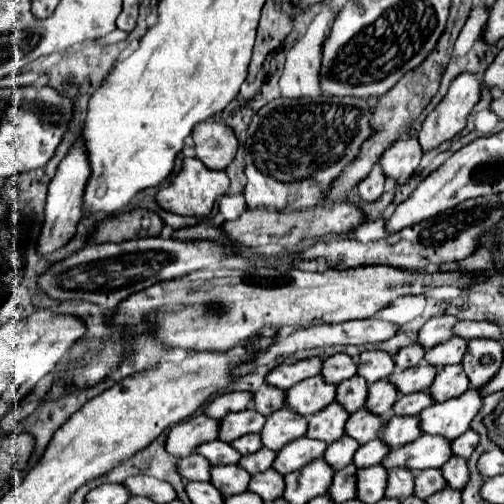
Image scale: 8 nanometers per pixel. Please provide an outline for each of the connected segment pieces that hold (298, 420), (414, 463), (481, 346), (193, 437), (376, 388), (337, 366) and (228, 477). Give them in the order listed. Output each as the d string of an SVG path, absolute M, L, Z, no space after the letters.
M288 408L276 410L266 418L266 424L260 432L262 446L278 452L286 442L306 436L306 424L308 420L304 416L298 416Z
M420 436L418 440L390 450L382 466L386 470L392 468L408 468L412 472L426 468L442 468L450 458L450 440L442 440L440 436Z
M468 340L462 368L472 388L480 388L490 382L490 376L498 372L502 364L502 344L498 340Z
M200 414L174 424L166 436L166 452L172 456L188 456L196 446L218 438L218 420Z
M378 380L378 384L372 384L368 388L368 396L366 396L366 410L384 416L392 410L394 400L398 398L398 392L394 388L394 384L390 384L390 380Z
M334 354L322 362L320 376L328 384L340 384L342 380L348 380L354 376L356 362L348 354Z
M230 464L226 468L212 466L210 470L210 484L214 484L216 490L222 492L222 496L232 496L232 494L242 494L248 490L250 474L236 464Z

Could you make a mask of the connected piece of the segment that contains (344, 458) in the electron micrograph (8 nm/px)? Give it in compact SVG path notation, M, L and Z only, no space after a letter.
M342 436L340 440L328 444L328 448L324 452L324 460L334 470L342 470L344 466L348 466L352 462L352 456L356 450L358 450L358 444L354 444L354 440L350 440L348 436Z

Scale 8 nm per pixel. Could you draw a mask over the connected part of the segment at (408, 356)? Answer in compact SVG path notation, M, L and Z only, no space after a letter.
M420 344L404 346L404 348L400 348L400 350L396 352L396 356L394 356L394 364L396 364L398 368L406 370L406 368L410 368L410 366L420 364L420 362L422 362L422 356L424 356L424 352L426 352L426 350L422 350L422 348L420 348Z

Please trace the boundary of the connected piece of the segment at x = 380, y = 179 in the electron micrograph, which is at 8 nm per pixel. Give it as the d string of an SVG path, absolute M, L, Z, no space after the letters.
M376 164L372 168L372 172L358 184L358 192L366 202L374 202L382 196L384 192L384 182L386 182L386 174L382 170L380 164Z

